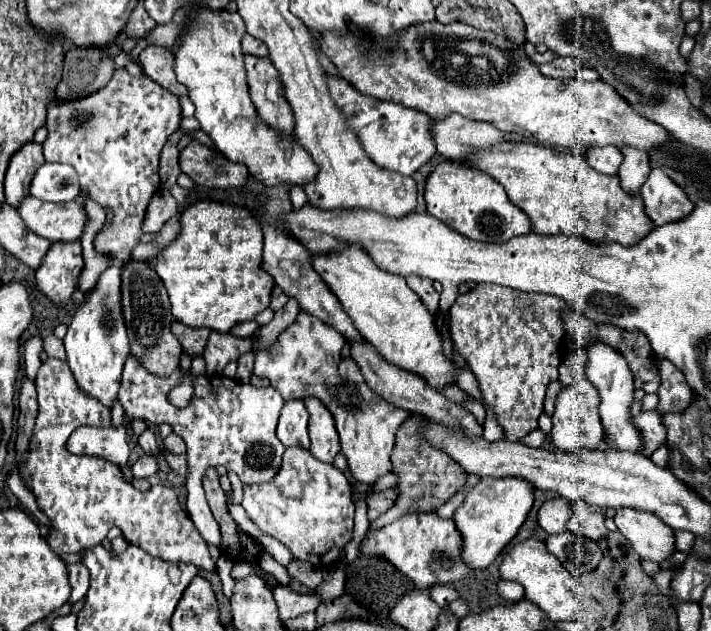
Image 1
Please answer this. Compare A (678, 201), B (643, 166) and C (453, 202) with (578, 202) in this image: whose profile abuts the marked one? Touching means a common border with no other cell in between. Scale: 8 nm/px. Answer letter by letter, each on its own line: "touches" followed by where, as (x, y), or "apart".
A: touches (646, 212)
B: touches (624, 188)
C: touches (503, 188)

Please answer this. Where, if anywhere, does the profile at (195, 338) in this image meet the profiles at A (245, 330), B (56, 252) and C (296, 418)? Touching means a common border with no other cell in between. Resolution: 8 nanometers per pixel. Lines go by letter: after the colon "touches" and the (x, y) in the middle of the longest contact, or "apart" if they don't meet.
A: apart
B: apart
C: apart

